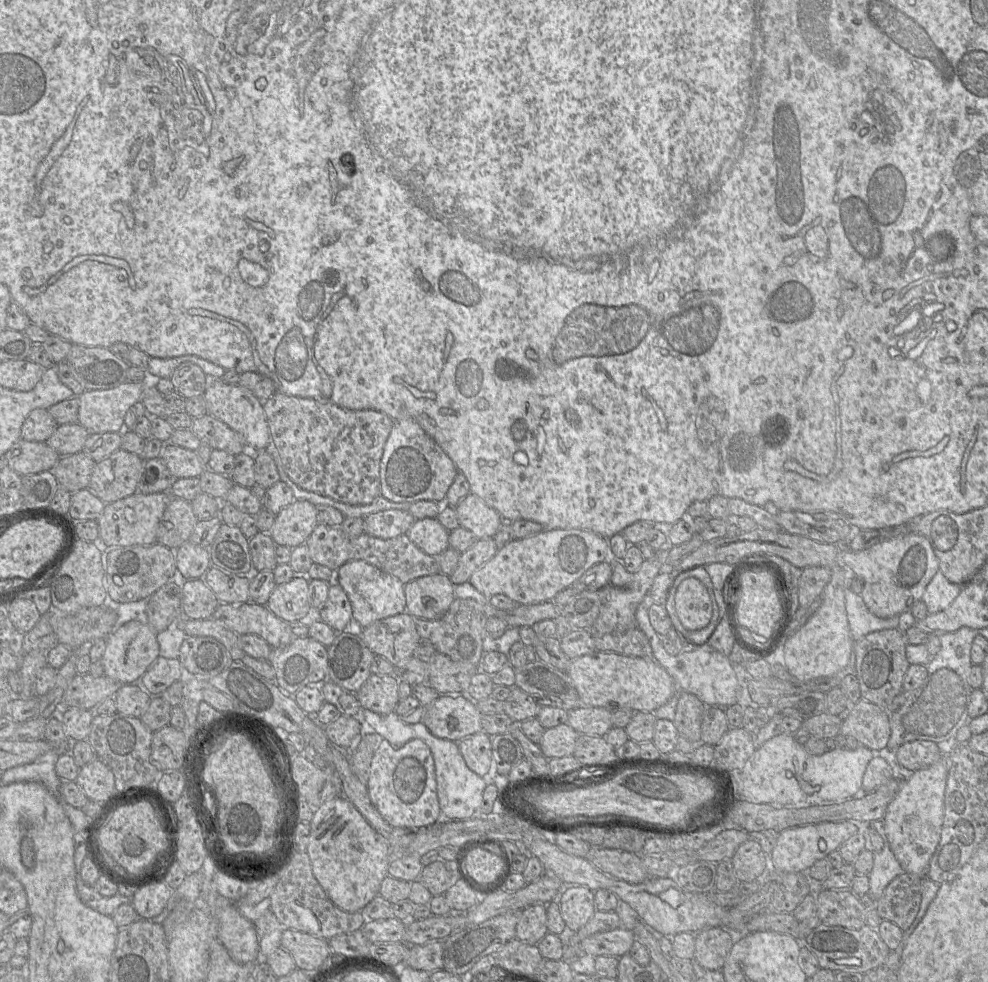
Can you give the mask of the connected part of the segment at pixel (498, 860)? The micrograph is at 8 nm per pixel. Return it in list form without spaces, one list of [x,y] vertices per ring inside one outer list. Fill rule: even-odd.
[[[488,845],[487,849],[474,848],[466,856],[467,873],[481,884],[495,883],[505,872],[505,862],[497,853],[495,845]]]

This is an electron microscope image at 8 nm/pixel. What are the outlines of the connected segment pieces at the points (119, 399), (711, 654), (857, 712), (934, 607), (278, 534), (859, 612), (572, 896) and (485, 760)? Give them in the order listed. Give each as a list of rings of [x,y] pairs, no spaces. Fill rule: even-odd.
[[[125,382],[105,390],[84,391],[79,395],[78,423],[89,435],[121,432],[129,408],[141,400],[147,383]]]
[[[642,602],[636,610],[637,627],[647,636],[653,659],[663,667],[674,680],[677,689],[697,696],[706,706],[727,708],[737,703],[738,678],[734,665],[728,656],[706,646],[693,651],[683,651],[677,655],[668,654],[660,640],[660,635],[653,629],[648,615],[648,609]]]
[[[860,699],[850,711],[848,718],[842,721],[840,734],[854,737],[872,751],[889,750],[890,713]]]
[[[938,570],[927,585],[921,601],[925,603],[928,614],[935,614],[948,608],[962,589],[962,585],[950,582]]]
[[[294,500],[277,515],[270,536],[276,545],[295,548],[305,544],[317,526],[317,507],[305,500]]]
[[[845,589],[845,604],[852,639],[857,642],[871,632],[896,629],[899,616],[880,618],[869,611],[860,594]]]
[[[565,885],[558,903],[567,933],[577,932],[596,911],[594,892],[581,885]]]
[[[481,731],[457,742],[466,765],[482,777],[493,772],[492,737]]]

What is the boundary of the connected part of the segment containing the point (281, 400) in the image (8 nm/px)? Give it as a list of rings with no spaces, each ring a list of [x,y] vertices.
[[[277,391],[263,408],[270,437],[296,485],[349,505],[368,505],[381,495],[380,461],[394,424],[391,417],[377,410],[349,410]]]

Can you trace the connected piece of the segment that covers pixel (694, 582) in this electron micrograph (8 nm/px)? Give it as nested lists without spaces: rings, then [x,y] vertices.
[[[697,578],[684,579],[675,593],[675,611],[688,631],[705,628],[712,618],[712,601],[707,587]]]

